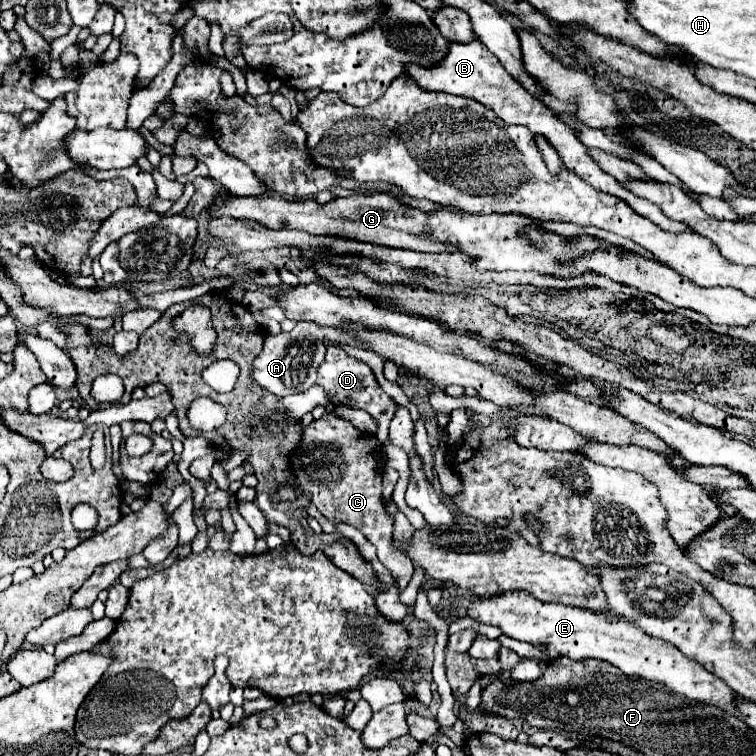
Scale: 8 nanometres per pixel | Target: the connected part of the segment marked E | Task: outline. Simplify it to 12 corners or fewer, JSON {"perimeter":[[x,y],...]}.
{"perimeter":[[525,592],[469,616],[551,658],[599,658],[689,700],[735,694],[673,644],[625,620]]}

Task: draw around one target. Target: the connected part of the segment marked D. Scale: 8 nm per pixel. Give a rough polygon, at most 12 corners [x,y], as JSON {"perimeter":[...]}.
{"perimeter":[[329,346],[317,384],[333,404],[363,408],[387,438],[395,414],[371,368]]}

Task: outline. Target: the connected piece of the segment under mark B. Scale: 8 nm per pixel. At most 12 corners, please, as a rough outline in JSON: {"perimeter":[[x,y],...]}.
{"perimeter":[[479,42],[405,64],[427,92],[473,98],[543,134],[563,164],[669,232],[689,230],[625,190],[549,106]]}

